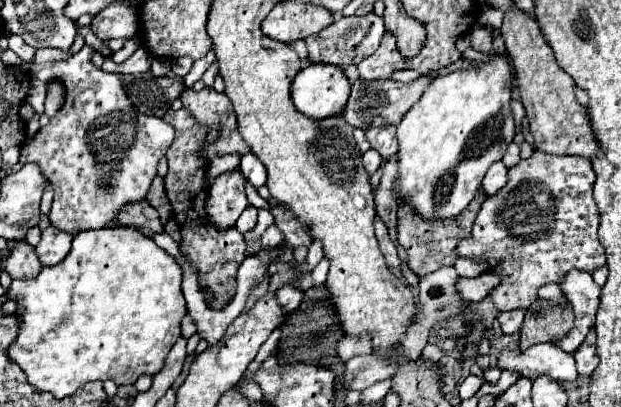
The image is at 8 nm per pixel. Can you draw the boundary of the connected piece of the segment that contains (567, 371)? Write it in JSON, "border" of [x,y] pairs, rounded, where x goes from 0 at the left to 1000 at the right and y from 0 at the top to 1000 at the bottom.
{"border":[[[863,845],[847,865],[815,860],[802,880],[802,899],[808,909],[834,914],[837,924],[847,924],[853,934],[863,934],[870,924],[886,924],[902,943],[931,934],[924,875],[892,845]]]}

